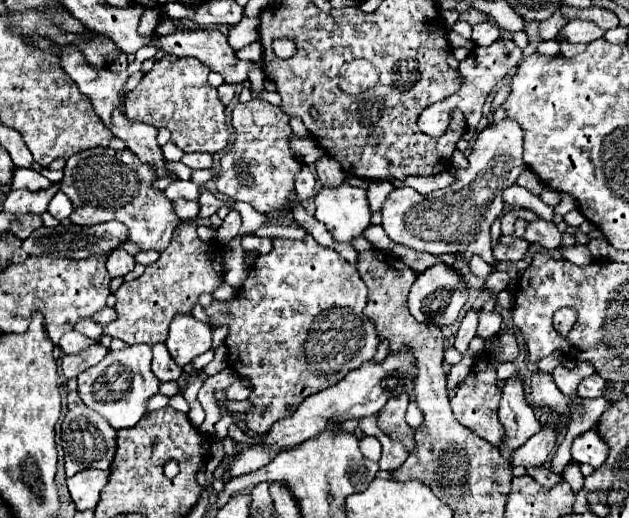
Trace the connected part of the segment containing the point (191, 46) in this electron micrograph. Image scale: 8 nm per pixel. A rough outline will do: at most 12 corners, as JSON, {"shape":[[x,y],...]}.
{"shape":[[220,31],[160,37],[168,55],[194,57],[226,83],[244,83],[252,61],[242,61]]}

